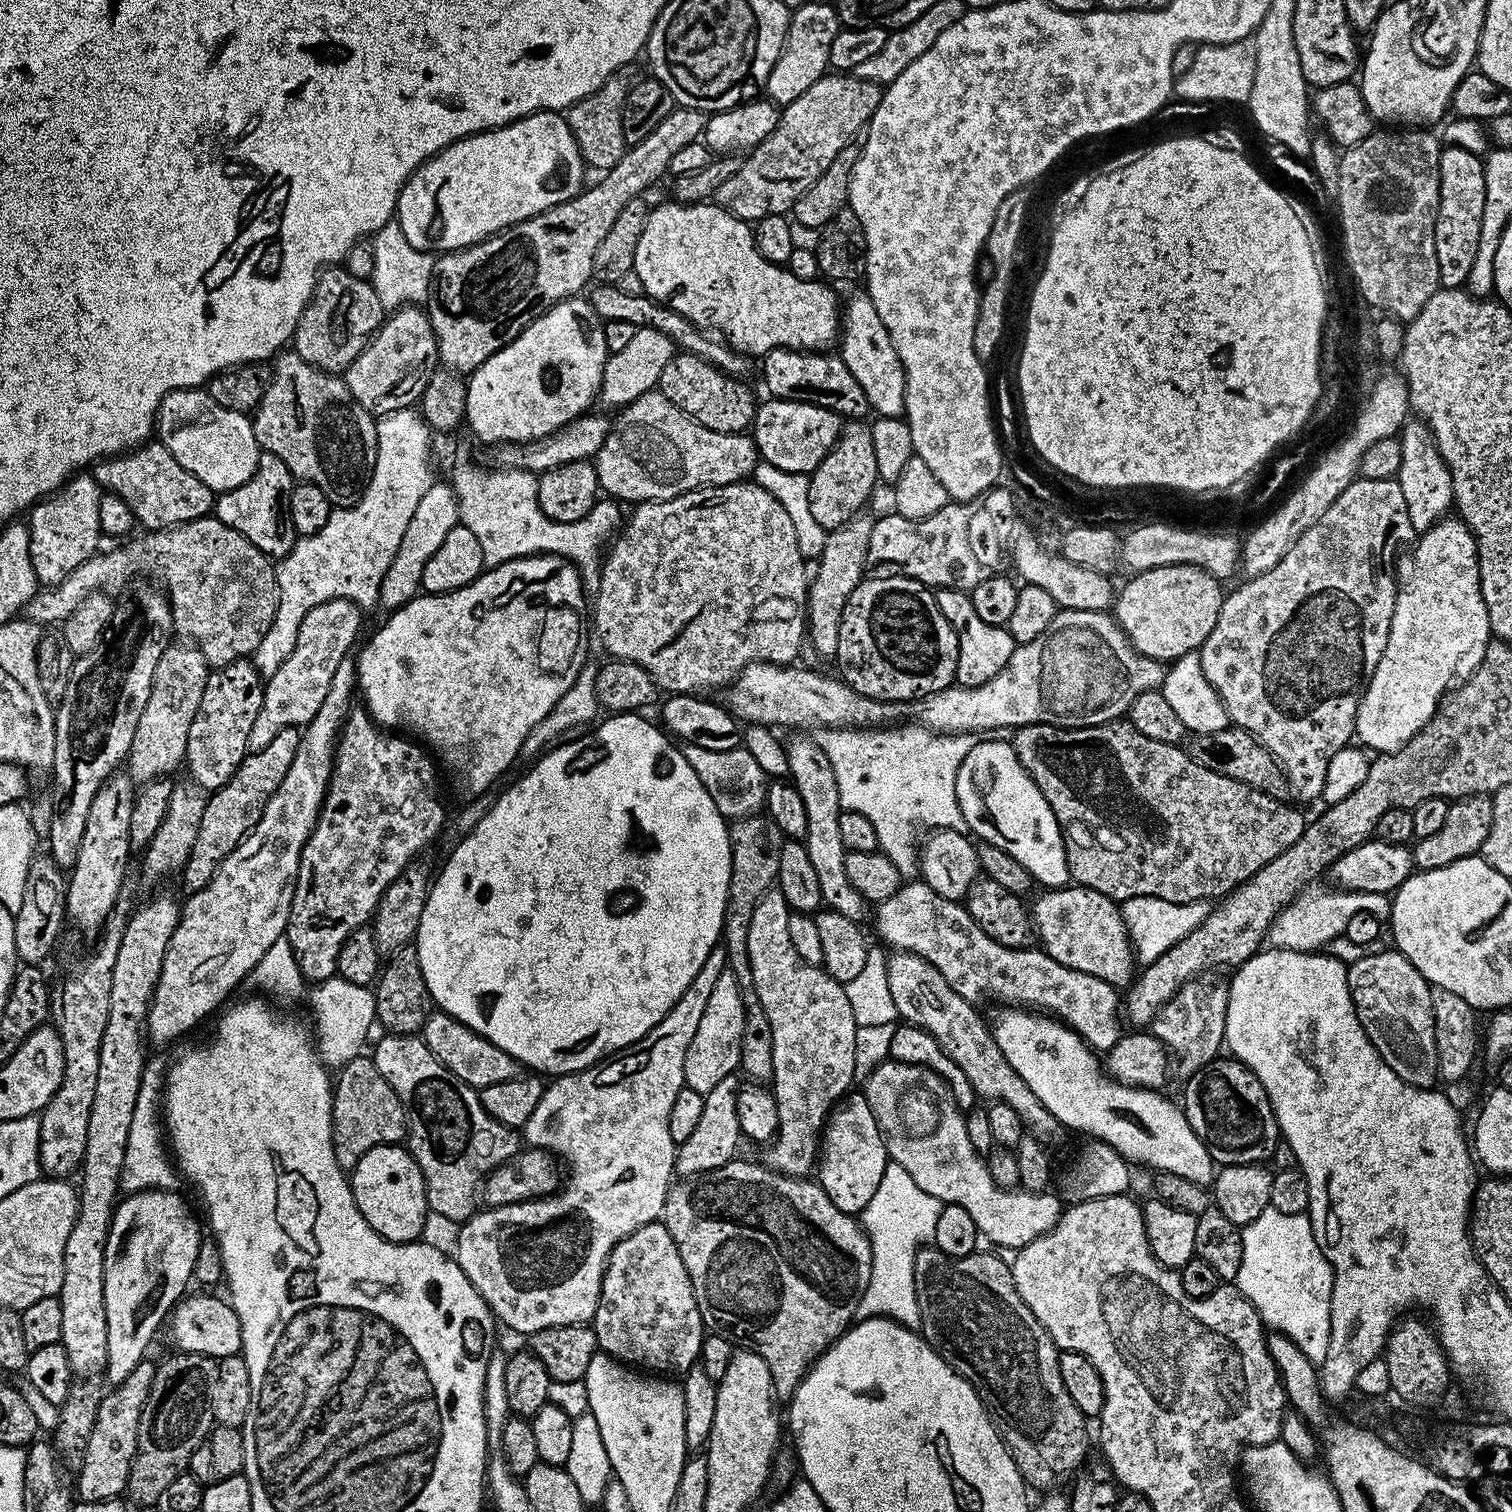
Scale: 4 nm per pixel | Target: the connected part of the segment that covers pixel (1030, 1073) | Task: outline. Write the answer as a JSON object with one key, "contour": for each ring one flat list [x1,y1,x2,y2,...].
{"contour":[[1020,1006,1003,1010,996,1024,991,1025,998,1050,1006,1054,1006,1062,1014,1066,1018,1078,1034,1090,1038,1102,1042,1102,1065,1129,1077,1128,1085,1132,1085,1137,1114,1146,1114,1150,1133,1165,1149,1164,1156,1172,1179,1174,1195,1184,1211,1185,1214,1179,1212,1155,1198,1134,1194,1134,1179,1103,1171,1104,1163,1091,1138,1088,1112,1079,1102,1071,1101,1057,1087,1041,1051,1015]]}

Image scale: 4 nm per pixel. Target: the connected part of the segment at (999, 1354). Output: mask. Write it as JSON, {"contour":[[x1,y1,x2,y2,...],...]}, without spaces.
{"contour":[[924,1246,917,1252,914,1258,914,1286,916,1287,916,1297,920,1307,919,1331,925,1340,931,1344,932,1349,948,1363,965,1380,970,1382,970,1386,978,1394,978,1398,988,1410,988,1417,992,1419,992,1424,996,1428,996,1433,1000,1436,1000,1441,1008,1448,1008,1452,1014,1458,1014,1466,1018,1466,1018,1474,1023,1478,1025,1485,1029,1489,1044,1488,1040,1490,1060,1490,1073,1479,1075,1473,1079,1472,1084,1461,1089,1459,1088,1452,1088,1428,1084,1425,1084,1416,1080,1413,1081,1405,1070,1394,1066,1394,1062,1386,1062,1374,1058,1374,1058,1358,1060,1352,1056,1343,1050,1338,1050,1334,1034,1318,1030,1306,1022,1302,1022,1298,1016,1289,1016,1283,1012,1277,1012,1270,1009,1261,1003,1260,1000,1256,991,1256,988,1252,977,1250,959,1258,950,1258,946,1254,936,1251,935,1247]]}

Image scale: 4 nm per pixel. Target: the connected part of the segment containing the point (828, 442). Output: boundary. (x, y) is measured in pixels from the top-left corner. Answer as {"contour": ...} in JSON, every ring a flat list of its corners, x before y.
{"contour":[[775,398,765,401,757,407,750,429,759,459,770,466,778,466,778,470,811,474,840,440,842,417,810,402]]}

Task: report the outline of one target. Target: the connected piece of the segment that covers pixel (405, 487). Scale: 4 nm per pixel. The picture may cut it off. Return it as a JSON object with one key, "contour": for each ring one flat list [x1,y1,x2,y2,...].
{"contour":[[415,407,394,411,388,416,381,417,375,423,376,447,372,460,380,460,380,488,376,484,366,484,364,497,353,508,333,507,330,522,318,530,318,534,310,534,297,539,290,554,283,557,275,565,276,581,280,597,274,614,274,622,270,622,270,630,262,634,262,642,258,642,256,651,250,659,260,671,261,677,267,678,290,658,294,642,298,638,298,626,302,626,302,618,314,610,314,606,322,606,322,602,331,600,349,600,357,609,376,608,380,603,380,587,382,578,390,566,390,562,398,552,402,537,410,524,411,515,418,506,419,499,434,482,434,476,429,468,430,464,430,435,432,430,425,423,419,409]]}

